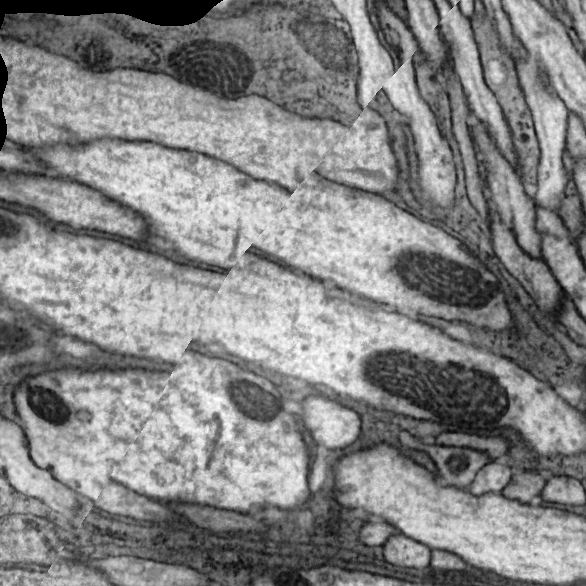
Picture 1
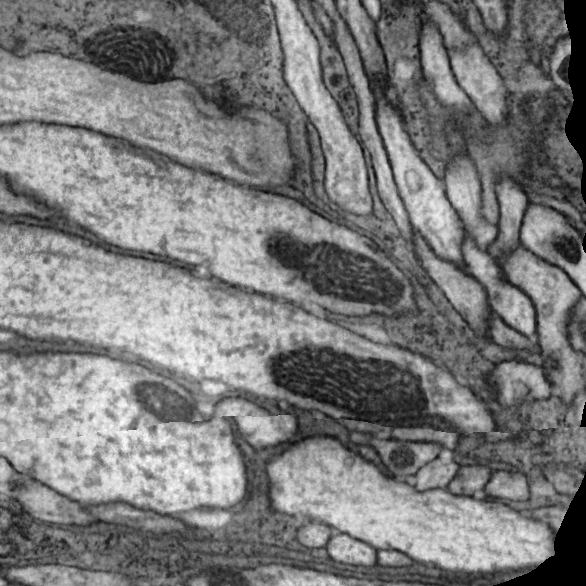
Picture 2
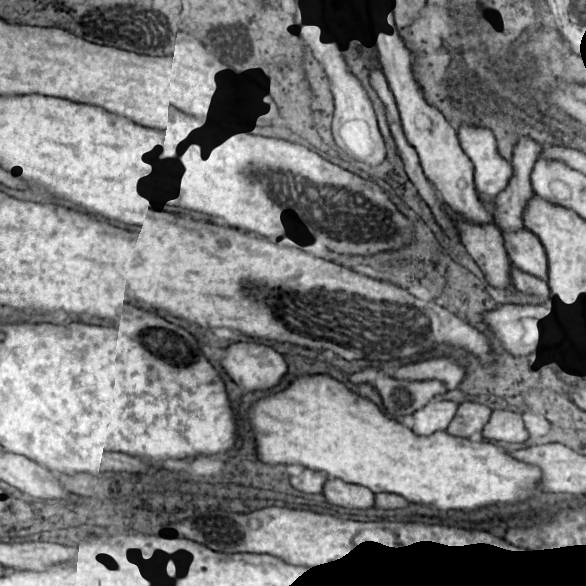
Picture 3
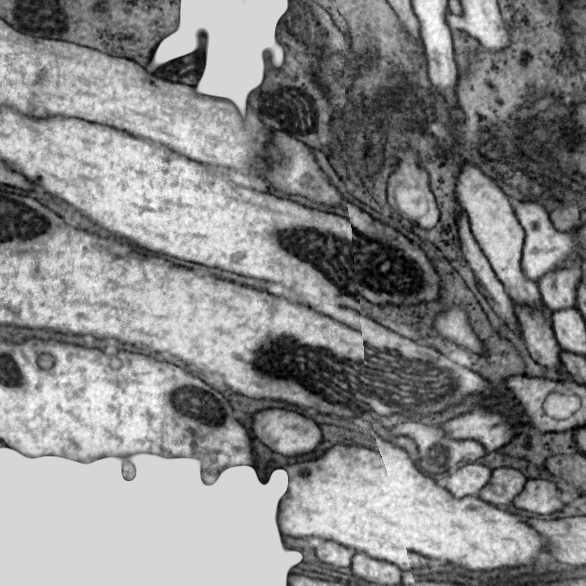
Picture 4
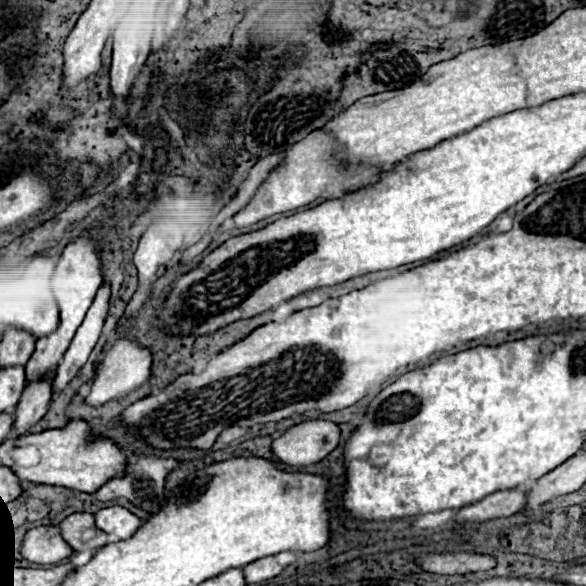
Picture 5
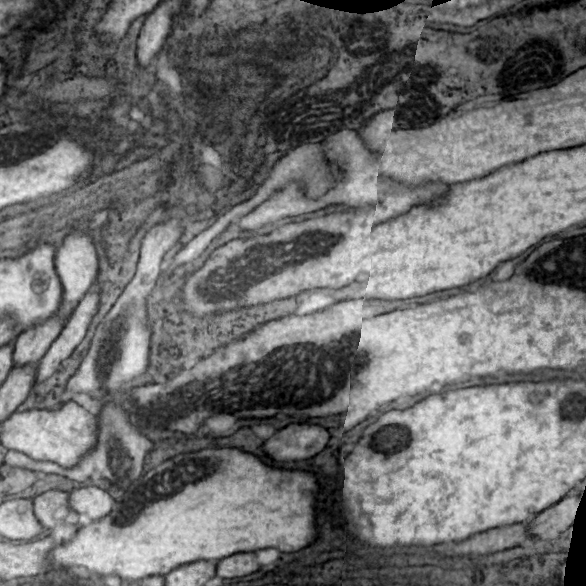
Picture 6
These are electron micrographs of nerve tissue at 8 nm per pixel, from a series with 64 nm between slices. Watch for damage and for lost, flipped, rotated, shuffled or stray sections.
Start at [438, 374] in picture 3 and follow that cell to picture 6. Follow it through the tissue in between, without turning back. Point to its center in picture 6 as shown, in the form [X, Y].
[63, 436]

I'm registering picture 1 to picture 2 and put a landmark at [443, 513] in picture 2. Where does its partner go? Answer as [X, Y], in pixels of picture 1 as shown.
[499, 516]

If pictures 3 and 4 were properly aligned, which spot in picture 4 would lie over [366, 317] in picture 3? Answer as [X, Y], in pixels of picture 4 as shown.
[404, 376]

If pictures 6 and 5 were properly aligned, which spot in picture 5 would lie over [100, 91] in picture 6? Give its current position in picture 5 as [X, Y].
[81, 110]

